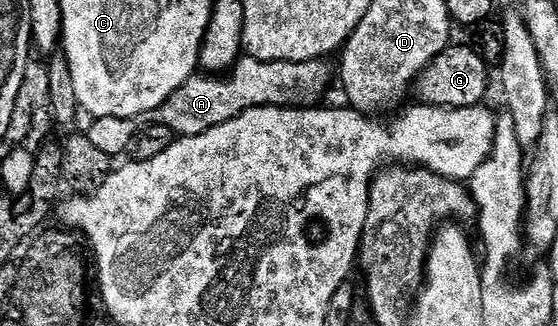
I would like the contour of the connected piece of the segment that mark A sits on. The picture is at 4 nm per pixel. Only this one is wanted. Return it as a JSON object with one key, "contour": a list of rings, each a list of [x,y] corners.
{"contour":[[[239,57],[225,76],[195,76],[182,85],[171,98],[164,100],[160,108],[154,111],[153,121],[173,130],[175,135],[189,136],[203,134],[208,128],[216,128],[254,106],[288,106],[291,108],[310,108],[322,98],[322,93],[330,86],[329,61],[317,62],[261,62],[255,58]]]}

